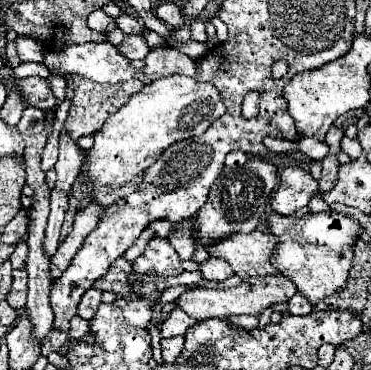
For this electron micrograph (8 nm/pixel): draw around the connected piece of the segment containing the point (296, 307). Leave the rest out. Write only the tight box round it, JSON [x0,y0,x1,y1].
[288,294,312,314]

